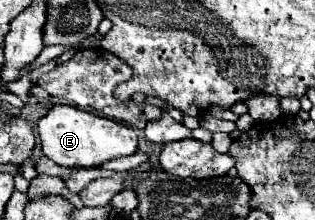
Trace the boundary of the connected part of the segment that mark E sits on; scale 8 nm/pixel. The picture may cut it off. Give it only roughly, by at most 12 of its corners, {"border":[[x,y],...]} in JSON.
{"border":[[73,106],[39,120],[43,154],[97,168],[137,150],[133,128]]}

